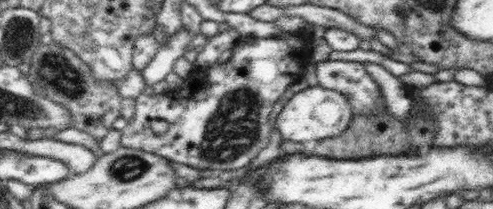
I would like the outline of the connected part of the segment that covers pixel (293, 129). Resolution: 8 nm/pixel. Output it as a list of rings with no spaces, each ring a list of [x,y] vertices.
[[[318,85],[309,87],[289,98],[289,102],[283,106],[283,110],[279,112],[275,120],[275,127],[279,129],[284,140],[302,142],[310,146],[325,138],[343,134],[351,122],[352,114],[353,110],[349,101],[343,95]]]

